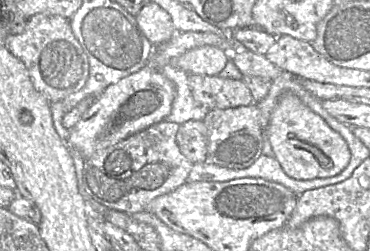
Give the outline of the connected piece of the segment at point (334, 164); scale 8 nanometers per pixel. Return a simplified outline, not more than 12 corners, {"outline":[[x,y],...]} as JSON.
{"outline":[[292,94],[268,137],[297,180],[333,177],[350,161],[343,137]]}

